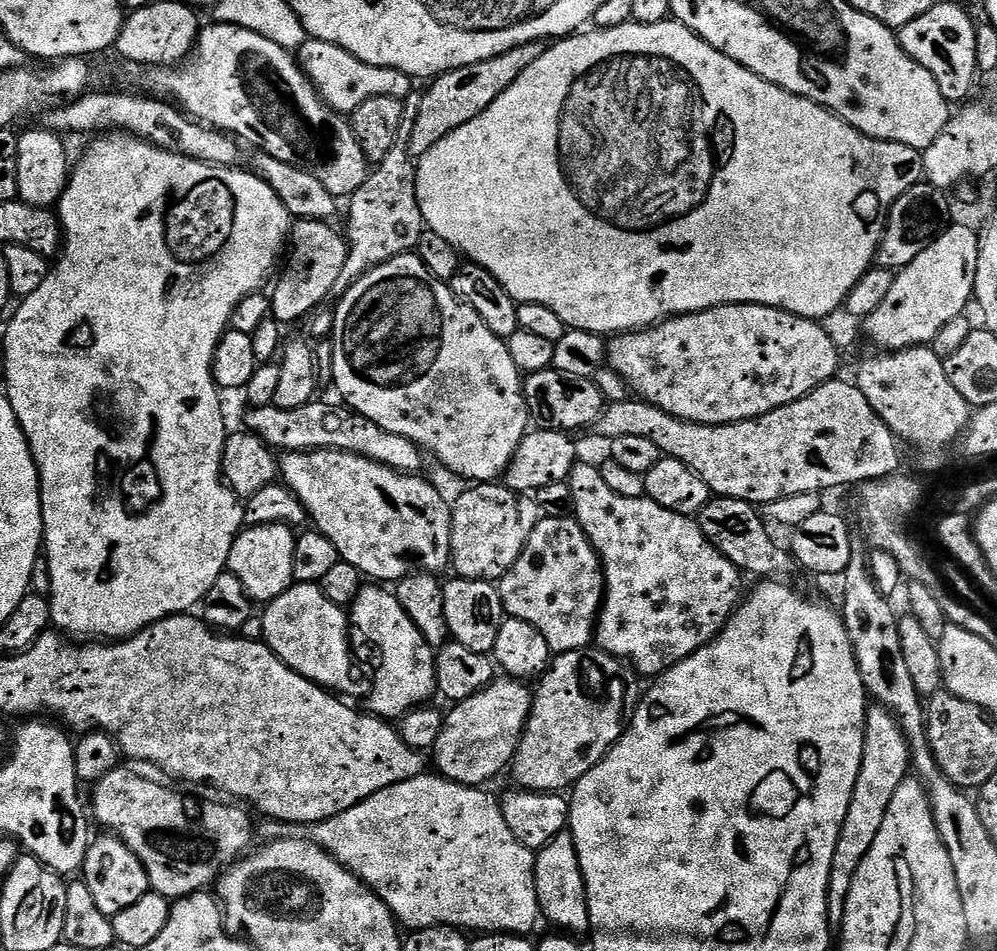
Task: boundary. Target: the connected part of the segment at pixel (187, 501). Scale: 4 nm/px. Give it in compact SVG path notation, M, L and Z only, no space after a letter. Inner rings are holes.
M121 130L97 135L93 140L96 141L85 150L80 165L77 168L75 165L71 169L68 184L65 186L58 203L58 215L62 229L62 255L55 261L57 264L53 263L49 267L46 282L42 282L42 286L38 286L38 290L34 290L34 294L23 297L19 301L20 309L16 313L14 313L15 311L11 313L11 316L13 315L12 321L9 322L8 329L4 332L4 380L8 383L6 385L8 401L10 406L14 406L14 414L22 426L24 437L28 440L29 446L32 447L32 457L36 463L36 469L40 472L40 501L44 515L42 552L48 559L50 578L52 579L52 591L50 593L52 624L65 634L71 634L73 637L84 636L76 638L95 638L100 642L115 642L124 640L128 636L133 636L135 632L150 627L155 620L164 620L167 616L191 613L195 609L192 607L195 604L197 607L203 601L204 597L208 595L210 586L214 586L214 582L218 582L220 575L227 569L230 550L234 546L236 537L245 527L245 505L242 503L241 497L228 487L222 475L224 443L228 440L230 428L224 425L224 408L220 405L222 392L215 377L212 376L212 363L214 362L216 347L220 345L220 339L224 336L224 333L229 331L232 315L242 302L242 298L261 291L265 287L263 284L268 279L270 279L269 281L273 279L274 273L277 271L276 263L279 262L280 255L282 255L282 260L286 252L286 245L290 240L290 215L278 194L267 184L264 176L257 174L255 171L244 172L248 170L240 166L223 168L217 164L204 164L200 160L191 160L189 156L179 156L177 152L168 152L165 148L157 148L151 141Z

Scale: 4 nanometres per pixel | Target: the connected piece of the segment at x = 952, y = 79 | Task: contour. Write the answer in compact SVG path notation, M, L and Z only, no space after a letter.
M937 2L926 14L914 18L906 26L898 29L898 39L904 53L918 66L926 66L938 82L938 90L950 102L967 101L972 92L972 83L978 77L976 67L976 29L977 21L968 17L968 12L960 4Z

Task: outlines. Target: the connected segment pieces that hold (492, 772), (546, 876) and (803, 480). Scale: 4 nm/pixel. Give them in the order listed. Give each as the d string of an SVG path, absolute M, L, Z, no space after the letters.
M515 678L493 679L478 694L470 698L453 703L452 709L447 709L442 734L438 734L438 742L434 749L436 755L435 771L443 776L445 780L453 780L459 784L470 784L473 786L487 785L487 780L492 780L500 771L507 769L516 757L516 747L520 744L520 735L524 733L524 727L528 721L528 714L532 709L532 698L534 695L527 683Z
M571 831L559 832L546 847L536 852L534 882L543 919L545 921L548 919L556 927L553 929L564 934L589 931L588 895L578 862L578 850L572 841Z
M843 378L828 380L810 394L770 414L737 424L695 424L674 418L666 414L666 410L639 398L631 399L620 400L617 404L609 403L605 407L594 421L597 434L605 436L608 442L623 437L646 438L654 442L664 456L690 466L690 470L694 470L694 474L698 474L698 478L702 478L702 482L706 482L716 496L729 496L748 504L767 506L790 495L823 493L824 488L840 488L843 484L859 486L870 480L883 480L901 471L898 438L890 426L882 422L870 402L866 402L862 390L855 383L848 381L847 384Z

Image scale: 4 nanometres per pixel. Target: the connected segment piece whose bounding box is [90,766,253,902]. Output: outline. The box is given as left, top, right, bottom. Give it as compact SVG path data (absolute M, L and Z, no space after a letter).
M127 766L95 781L93 788L96 789L90 808L95 823L97 820L105 824L109 833L119 836L134 850L146 870L151 891L168 897L169 901L211 889L221 872L253 847L249 809L239 803L183 796L178 789L167 788Z

